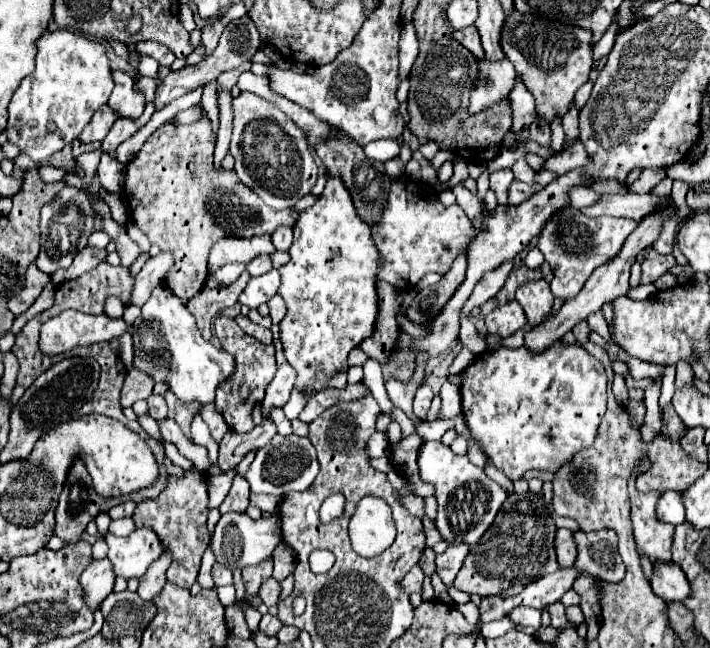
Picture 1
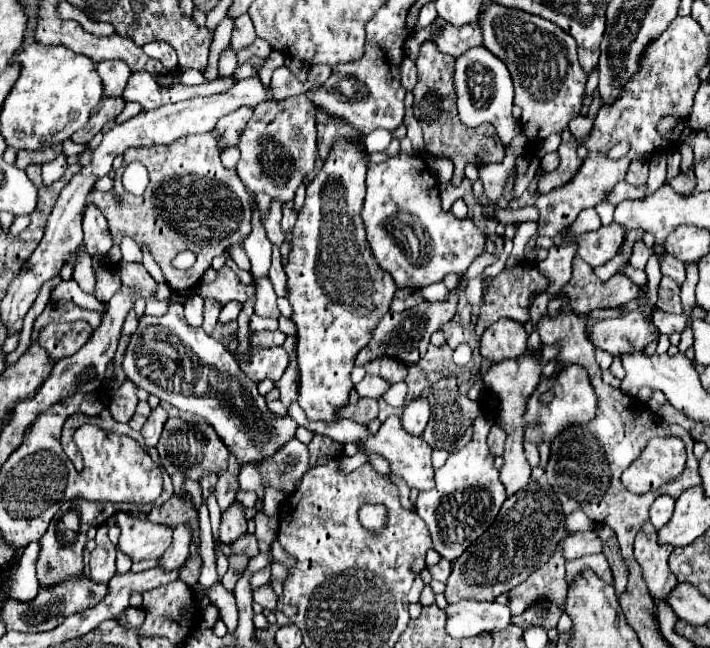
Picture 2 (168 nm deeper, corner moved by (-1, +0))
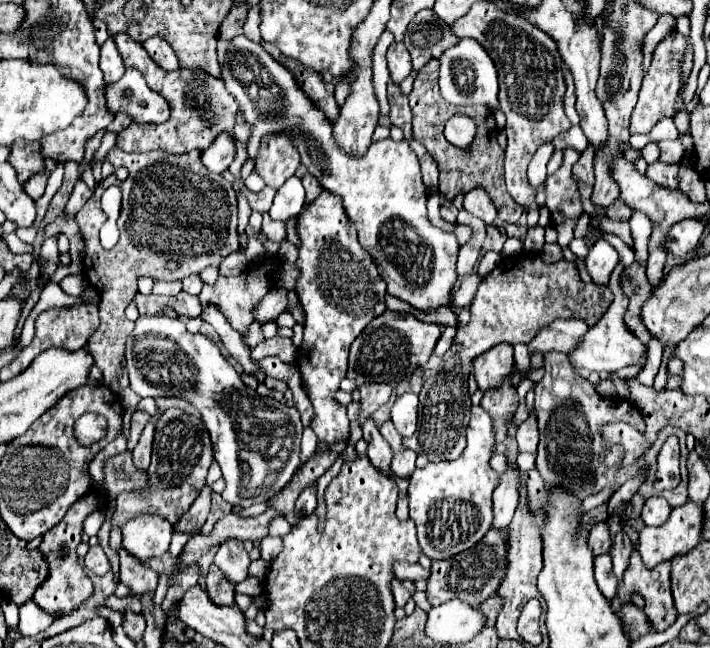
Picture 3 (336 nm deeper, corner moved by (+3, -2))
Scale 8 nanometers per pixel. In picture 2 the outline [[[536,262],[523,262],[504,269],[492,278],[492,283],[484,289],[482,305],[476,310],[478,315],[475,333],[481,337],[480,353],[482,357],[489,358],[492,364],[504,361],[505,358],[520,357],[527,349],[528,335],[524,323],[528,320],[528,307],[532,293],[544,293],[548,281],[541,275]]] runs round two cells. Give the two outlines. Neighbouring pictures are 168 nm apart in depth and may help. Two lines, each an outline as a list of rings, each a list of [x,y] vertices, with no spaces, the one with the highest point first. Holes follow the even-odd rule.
[[[523,262],[513,266],[513,268],[504,269],[500,274],[492,278],[492,283],[484,289],[482,305],[476,310],[478,315],[475,333],[478,336],[484,334],[488,326],[500,321],[501,318],[511,318],[513,321],[526,323],[528,320],[528,307],[530,305],[530,296],[532,293],[544,293],[548,281],[541,275],[541,271],[536,266],[536,262]]]
[[[501,318],[488,326],[480,337],[481,356],[489,358],[492,364],[504,361],[505,358],[520,357],[527,349],[525,326],[511,318]]]

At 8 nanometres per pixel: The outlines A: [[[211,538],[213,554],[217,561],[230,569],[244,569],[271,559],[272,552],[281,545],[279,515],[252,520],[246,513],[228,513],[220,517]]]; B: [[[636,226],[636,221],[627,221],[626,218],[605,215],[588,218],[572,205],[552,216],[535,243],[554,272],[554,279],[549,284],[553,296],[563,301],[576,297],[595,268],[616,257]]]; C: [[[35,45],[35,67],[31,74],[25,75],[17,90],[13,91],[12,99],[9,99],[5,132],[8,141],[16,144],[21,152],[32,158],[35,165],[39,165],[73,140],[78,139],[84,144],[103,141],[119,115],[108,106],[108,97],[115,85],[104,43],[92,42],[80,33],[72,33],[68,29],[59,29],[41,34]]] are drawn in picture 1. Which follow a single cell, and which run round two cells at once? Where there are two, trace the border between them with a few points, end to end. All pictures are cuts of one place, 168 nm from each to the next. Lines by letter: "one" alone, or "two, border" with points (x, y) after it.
A: one
B: one
C: two, border (107, 103), (89, 119), (77, 135), (77, 138)

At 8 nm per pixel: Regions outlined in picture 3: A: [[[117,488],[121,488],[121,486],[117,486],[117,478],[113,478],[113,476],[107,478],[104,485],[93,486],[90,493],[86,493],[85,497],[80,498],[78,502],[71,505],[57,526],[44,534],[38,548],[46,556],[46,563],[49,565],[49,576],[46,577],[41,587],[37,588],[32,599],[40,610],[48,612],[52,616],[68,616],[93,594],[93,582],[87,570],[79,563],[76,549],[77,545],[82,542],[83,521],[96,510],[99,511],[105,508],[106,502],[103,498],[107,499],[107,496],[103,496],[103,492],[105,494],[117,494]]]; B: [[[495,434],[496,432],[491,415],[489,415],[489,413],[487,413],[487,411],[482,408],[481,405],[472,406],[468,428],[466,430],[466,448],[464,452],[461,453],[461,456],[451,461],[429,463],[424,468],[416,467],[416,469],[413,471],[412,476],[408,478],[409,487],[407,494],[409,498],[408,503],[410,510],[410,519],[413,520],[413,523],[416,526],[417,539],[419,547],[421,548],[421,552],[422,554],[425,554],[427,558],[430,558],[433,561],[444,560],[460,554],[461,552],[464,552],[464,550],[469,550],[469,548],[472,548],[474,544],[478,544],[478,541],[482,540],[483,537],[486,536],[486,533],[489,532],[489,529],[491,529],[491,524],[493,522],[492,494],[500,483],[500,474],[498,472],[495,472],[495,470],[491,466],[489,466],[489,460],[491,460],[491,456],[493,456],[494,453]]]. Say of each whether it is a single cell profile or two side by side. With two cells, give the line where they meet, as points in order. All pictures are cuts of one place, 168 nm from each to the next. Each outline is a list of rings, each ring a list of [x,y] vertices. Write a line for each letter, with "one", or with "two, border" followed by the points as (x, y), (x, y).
A: one
B: one

